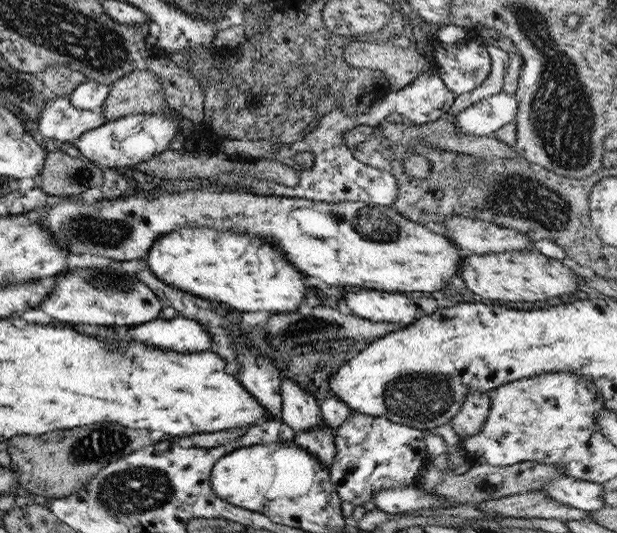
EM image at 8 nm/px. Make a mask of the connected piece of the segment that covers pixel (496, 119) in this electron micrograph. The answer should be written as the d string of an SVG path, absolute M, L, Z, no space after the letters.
M503 91L472 104L454 115L459 132L471 136L487 136L515 120L518 100L514 94Z

